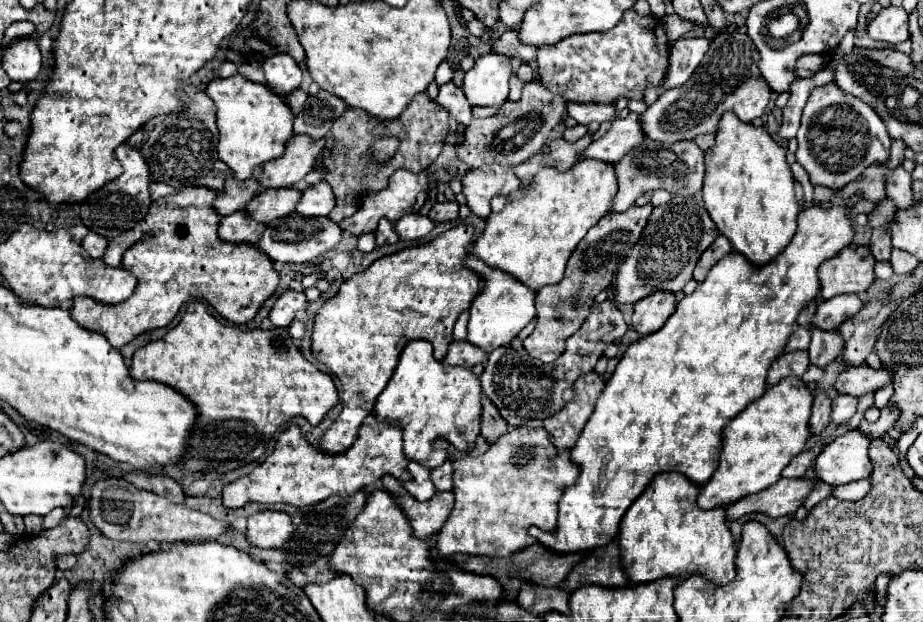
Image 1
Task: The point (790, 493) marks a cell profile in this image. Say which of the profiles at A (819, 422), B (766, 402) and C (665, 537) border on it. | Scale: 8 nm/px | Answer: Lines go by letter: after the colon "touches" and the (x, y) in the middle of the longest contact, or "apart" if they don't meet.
A: apart
B: touches (754, 492)
C: touches (726, 514)

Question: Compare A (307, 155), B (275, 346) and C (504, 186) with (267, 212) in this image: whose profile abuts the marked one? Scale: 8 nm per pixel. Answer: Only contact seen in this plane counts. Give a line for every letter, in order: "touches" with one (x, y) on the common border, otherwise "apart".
A: touches (276, 188)
B: apart
C: apart

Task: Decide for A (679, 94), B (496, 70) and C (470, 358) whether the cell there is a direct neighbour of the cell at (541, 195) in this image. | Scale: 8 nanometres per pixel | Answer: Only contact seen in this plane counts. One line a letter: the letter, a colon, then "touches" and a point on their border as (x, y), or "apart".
A: apart
B: apart
C: apart

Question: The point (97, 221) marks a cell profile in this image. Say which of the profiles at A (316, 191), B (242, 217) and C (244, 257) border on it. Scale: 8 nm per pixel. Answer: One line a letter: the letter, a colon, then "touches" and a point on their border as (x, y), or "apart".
A: apart
B: apart
C: touches (134, 224)

